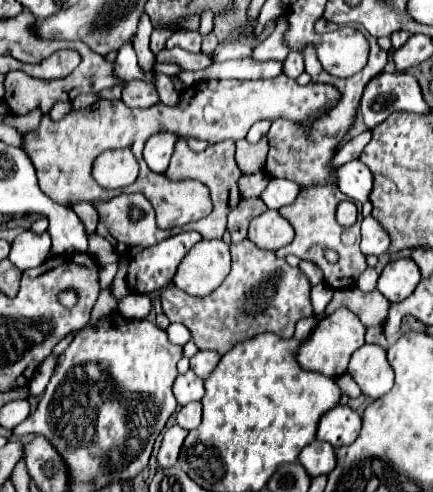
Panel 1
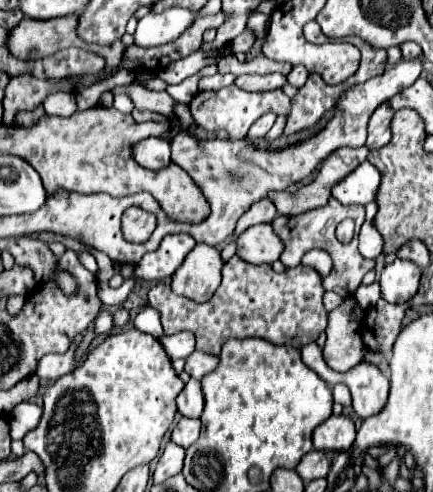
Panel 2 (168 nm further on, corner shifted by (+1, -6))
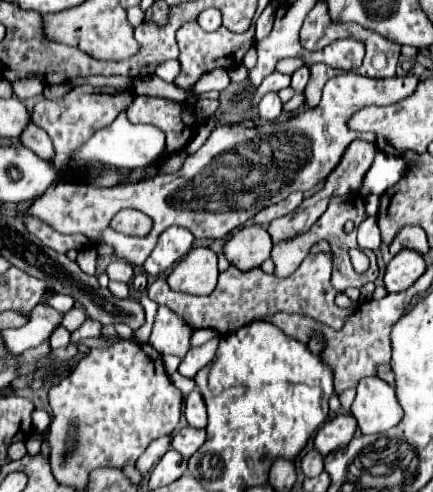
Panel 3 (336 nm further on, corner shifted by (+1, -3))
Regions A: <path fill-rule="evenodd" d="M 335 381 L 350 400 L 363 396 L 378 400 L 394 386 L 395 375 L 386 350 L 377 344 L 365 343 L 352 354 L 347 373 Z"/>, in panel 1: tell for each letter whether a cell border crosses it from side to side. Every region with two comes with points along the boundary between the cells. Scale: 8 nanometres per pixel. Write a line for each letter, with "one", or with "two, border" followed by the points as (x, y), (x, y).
A: two, border (346, 373), (354, 380), (362, 396)

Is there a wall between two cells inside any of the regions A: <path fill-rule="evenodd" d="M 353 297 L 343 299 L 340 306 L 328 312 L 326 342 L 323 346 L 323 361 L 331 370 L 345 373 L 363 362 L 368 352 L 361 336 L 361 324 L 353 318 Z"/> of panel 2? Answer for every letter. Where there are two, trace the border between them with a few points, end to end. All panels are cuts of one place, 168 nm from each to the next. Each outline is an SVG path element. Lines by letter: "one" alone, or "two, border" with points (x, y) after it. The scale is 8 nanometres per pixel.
A: one

